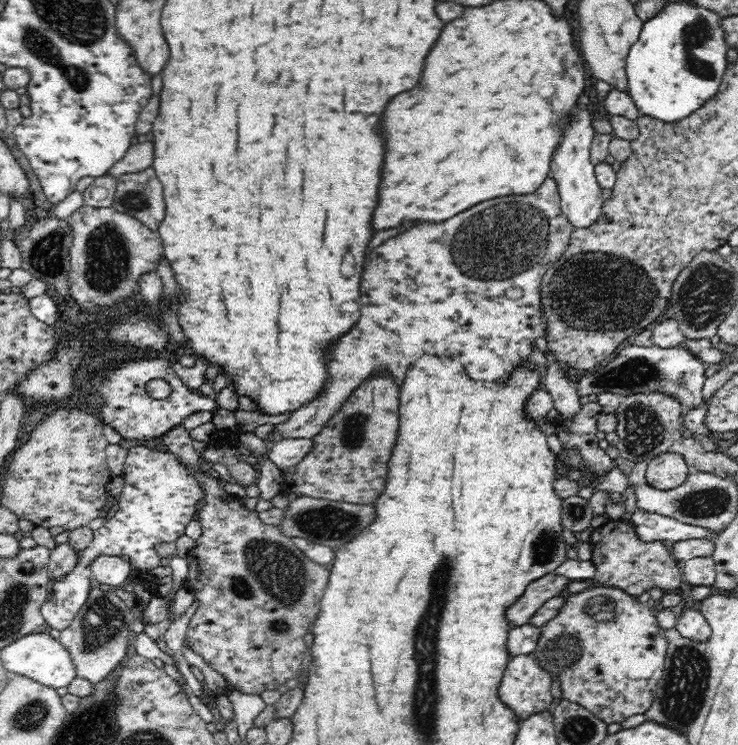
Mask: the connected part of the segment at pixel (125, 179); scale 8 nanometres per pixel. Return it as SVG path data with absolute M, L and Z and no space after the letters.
M153 167L119 176L113 207L137 218L146 228L157 231L165 216L163 186L158 180Z

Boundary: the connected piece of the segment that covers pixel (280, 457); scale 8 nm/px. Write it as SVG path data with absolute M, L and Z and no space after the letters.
M285 438L269 446L268 460L282 472L301 462L314 448L312 438Z

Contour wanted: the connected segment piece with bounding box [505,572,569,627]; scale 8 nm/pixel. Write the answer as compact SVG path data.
M555 572L534 579L511 607L505 610L506 620L512 627L519 627L529 622L545 600L559 595L568 586L569 578L558 576Z

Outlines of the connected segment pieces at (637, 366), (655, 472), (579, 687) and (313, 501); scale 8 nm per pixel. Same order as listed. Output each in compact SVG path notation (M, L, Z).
M628 343L623 346L623 349L606 366L598 366L592 371L582 373L582 378L577 382L577 393L580 397L602 392L612 392L622 397L631 396L632 394L666 394L666 397L676 399L682 405L683 413L686 414L688 410L695 409L703 402L702 385L706 380L704 370L706 370L707 366L704 361L698 359L696 355L692 354L683 345L674 348L660 348L654 345L641 347Z
M666 452L648 463L646 483L658 489L673 489L688 478L688 466L680 454Z
M594 585L589 589L571 594L566 599L566 602L567 603L564 603L564 606L560 609L560 612L540 628L536 650L532 652L537 658L538 663L540 663L540 667L559 678L563 692L562 698L580 704L580 706L590 710L594 716L606 722L607 725L612 724L612 722L624 722L626 718L630 718L630 716L634 716L634 714L645 714L656 696L657 684L660 678L662 678L665 668L665 656L668 646L665 630L658 625L654 613L650 611L646 604L644 605L640 603L640 601L634 600L632 595L628 594L624 589L604 585Z
M298 496L284 508L284 518L277 528L283 536L302 537L315 543L337 548L366 531L366 528L374 523L374 518L376 518L376 509L372 505Z

